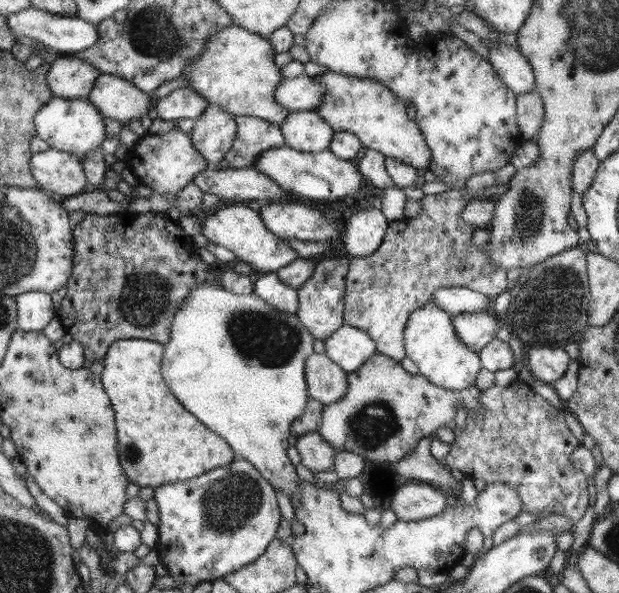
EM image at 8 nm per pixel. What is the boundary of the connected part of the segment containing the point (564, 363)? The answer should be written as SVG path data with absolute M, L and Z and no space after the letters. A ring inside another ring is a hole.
M526 347L526 359L532 375L544 383L552 385L566 373L570 354L562 348Z

